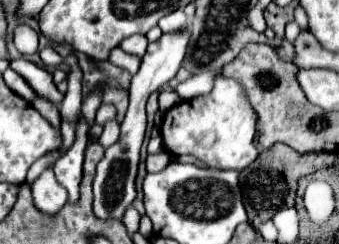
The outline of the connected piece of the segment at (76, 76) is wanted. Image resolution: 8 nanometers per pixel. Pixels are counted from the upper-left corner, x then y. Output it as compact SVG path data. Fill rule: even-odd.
M74 55L66 57L66 63L70 65L68 93L64 97L64 103L60 105L60 113L70 125L76 127L76 119L80 117L80 105L82 105L82 71L80 71Z

